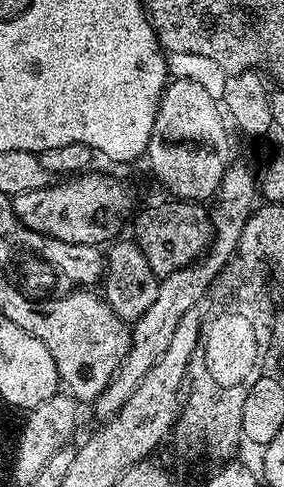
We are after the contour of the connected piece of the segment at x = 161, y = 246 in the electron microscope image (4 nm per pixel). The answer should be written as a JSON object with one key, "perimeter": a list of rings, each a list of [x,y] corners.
{"perimeter":[[[167,200],[135,215],[136,247],[146,256],[146,264],[159,279],[186,268],[195,262],[212,243],[212,220],[209,211],[201,203],[183,200]]]}

